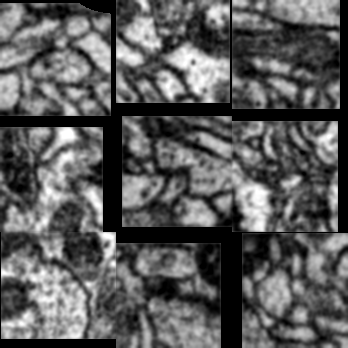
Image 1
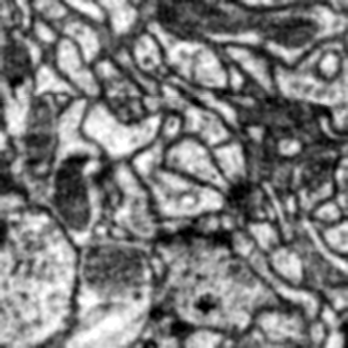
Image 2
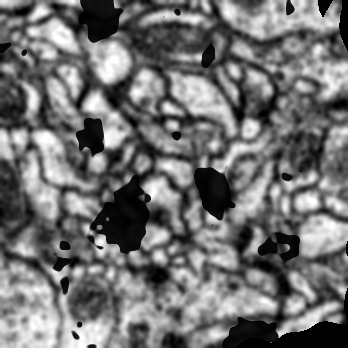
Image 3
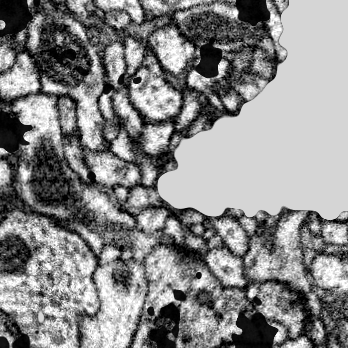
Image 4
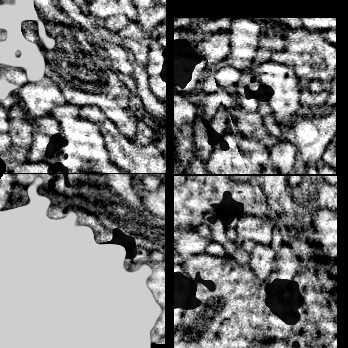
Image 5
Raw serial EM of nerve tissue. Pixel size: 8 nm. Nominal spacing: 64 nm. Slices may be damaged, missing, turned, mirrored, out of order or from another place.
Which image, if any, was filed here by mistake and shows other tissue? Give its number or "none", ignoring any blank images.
none

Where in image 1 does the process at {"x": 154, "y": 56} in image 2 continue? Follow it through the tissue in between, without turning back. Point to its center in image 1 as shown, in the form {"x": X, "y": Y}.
{"x": 171, "y": 85}

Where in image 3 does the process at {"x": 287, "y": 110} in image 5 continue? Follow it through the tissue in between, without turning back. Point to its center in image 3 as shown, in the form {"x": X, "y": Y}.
{"x": 200, "y": 95}

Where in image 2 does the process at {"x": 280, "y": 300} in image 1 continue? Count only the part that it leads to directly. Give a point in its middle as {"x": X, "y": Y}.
{"x": 265, "y": 235}

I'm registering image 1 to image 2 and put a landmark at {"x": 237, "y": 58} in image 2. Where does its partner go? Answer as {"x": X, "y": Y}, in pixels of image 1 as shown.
{"x": 274, "y": 88}

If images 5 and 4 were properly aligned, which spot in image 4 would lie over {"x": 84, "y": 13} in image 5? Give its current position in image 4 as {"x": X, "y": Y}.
{"x": 84, "y": 2}

